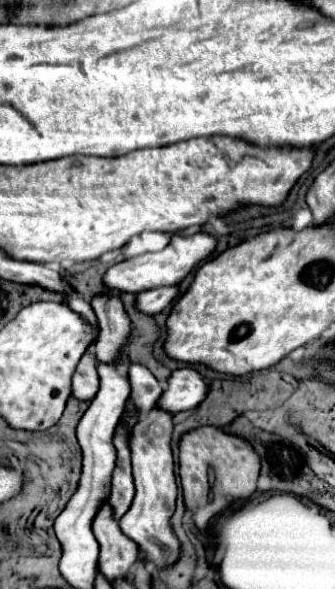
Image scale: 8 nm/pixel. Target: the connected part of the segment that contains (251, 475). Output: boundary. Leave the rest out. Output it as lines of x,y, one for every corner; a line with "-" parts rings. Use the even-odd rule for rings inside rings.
205,425
187,431
179,441
179,477
187,509
193,513
193,521
199,529
205,529
211,517
227,509
235,499
247,499
255,493
261,459
253,445
233,433
225,433
219,427
-
209,467
213,469
213,485
209,483

